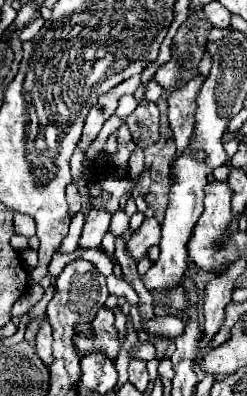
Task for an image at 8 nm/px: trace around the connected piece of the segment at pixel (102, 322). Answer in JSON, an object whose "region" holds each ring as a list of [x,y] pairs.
{"region":[[[102,307],[90,325],[92,325],[90,337],[88,335],[74,335],[72,337],[80,355],[88,355],[90,351],[100,351],[116,363],[116,357],[120,353],[120,339],[118,339],[118,329],[114,327],[112,309]]]}

